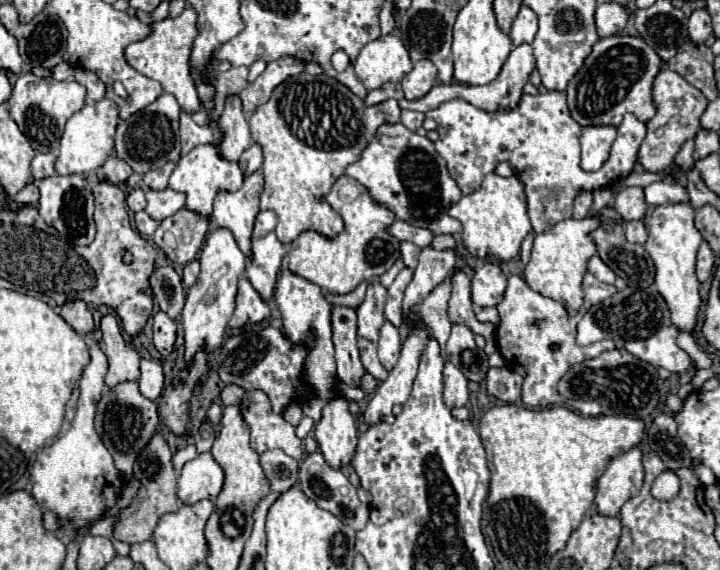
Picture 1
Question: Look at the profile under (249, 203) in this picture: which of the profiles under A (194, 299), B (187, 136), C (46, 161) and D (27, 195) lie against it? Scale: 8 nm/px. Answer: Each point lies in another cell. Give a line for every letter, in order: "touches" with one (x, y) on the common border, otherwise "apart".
A: touches (234, 239)
B: apart
C: apart
D: apart

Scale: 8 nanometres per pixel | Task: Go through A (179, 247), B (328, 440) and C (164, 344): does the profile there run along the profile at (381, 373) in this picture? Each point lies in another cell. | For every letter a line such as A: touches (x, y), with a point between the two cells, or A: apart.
A: apart
B: apart
C: apart

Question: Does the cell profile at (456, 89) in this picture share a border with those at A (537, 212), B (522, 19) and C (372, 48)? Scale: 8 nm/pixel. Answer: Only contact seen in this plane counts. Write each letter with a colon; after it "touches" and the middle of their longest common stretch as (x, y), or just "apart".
A: touches (476, 106)
B: touches (522, 42)
C: touches (383, 84)

